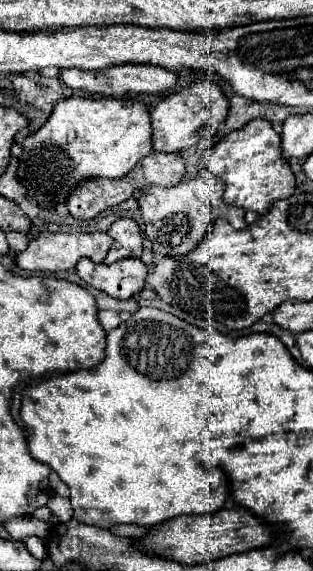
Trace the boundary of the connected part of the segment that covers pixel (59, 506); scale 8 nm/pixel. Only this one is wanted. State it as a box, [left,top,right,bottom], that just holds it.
[46,496,72,522]

